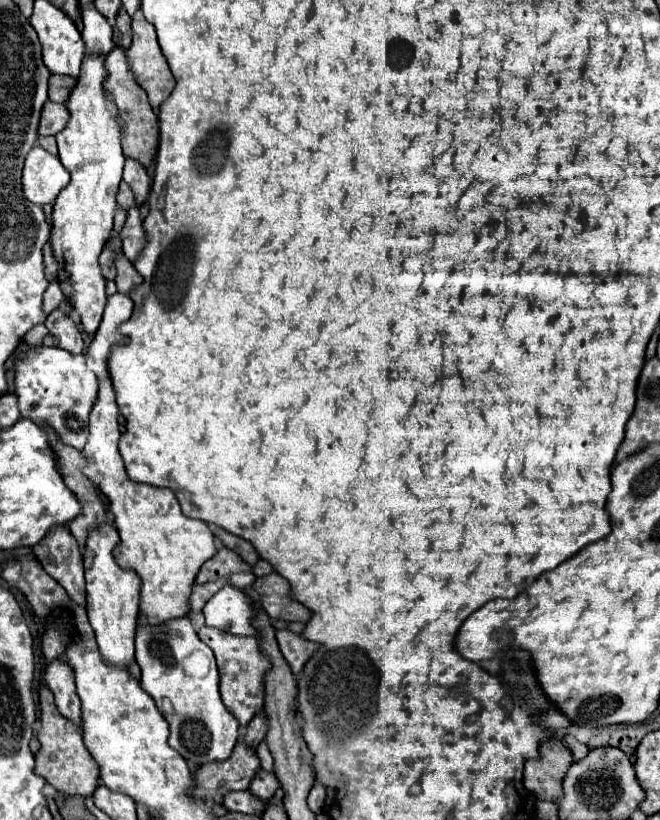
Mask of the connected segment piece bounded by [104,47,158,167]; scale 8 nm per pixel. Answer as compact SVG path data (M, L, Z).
M114 47L112 53L106 55L106 69L108 69L108 79L104 81L106 91L112 93L120 117L124 121L124 139L122 139L122 147L124 147L124 155L138 161L144 167L150 167L154 161L154 153L158 147L158 117L152 111L150 103L148 103L148 95L146 91L134 81L130 69L128 69L128 61L126 61L126 51L120 47Z

